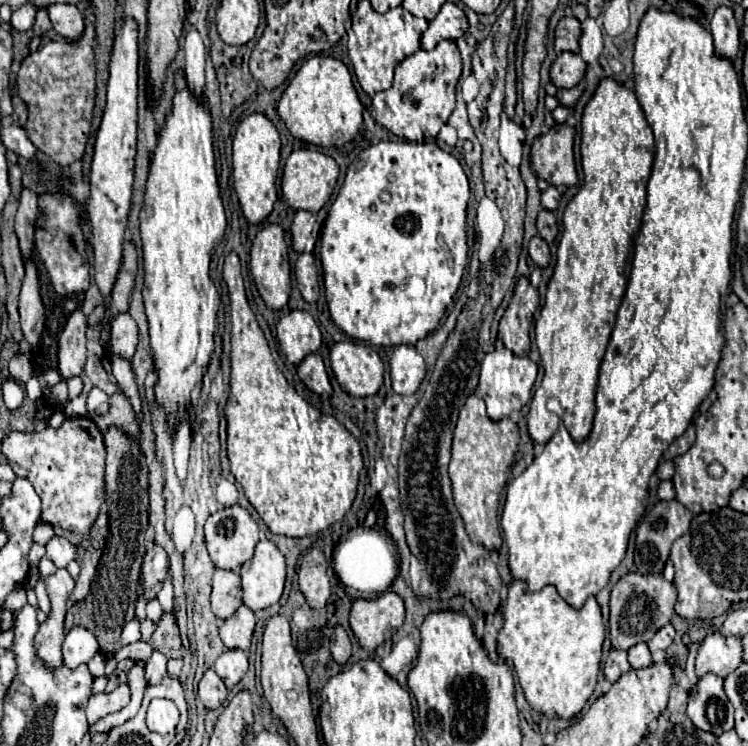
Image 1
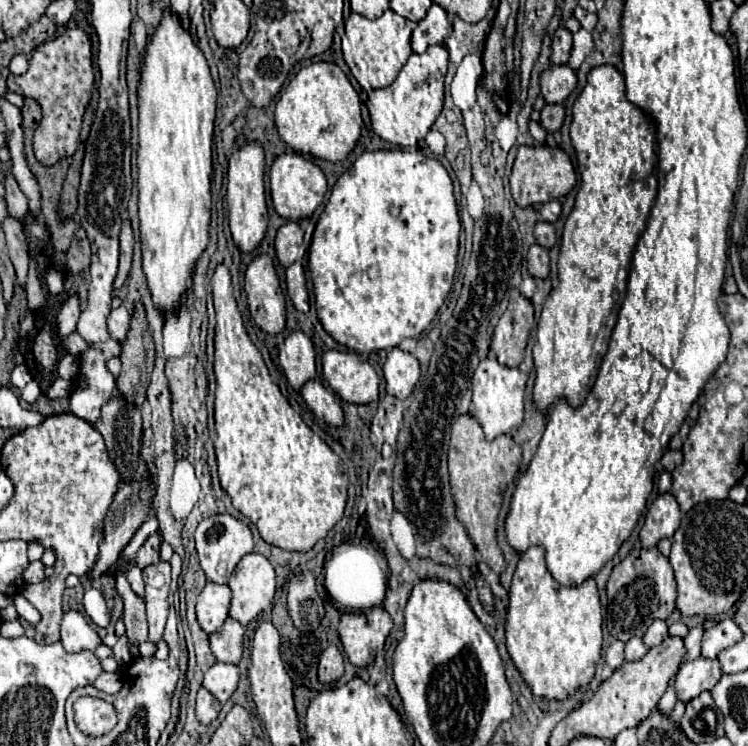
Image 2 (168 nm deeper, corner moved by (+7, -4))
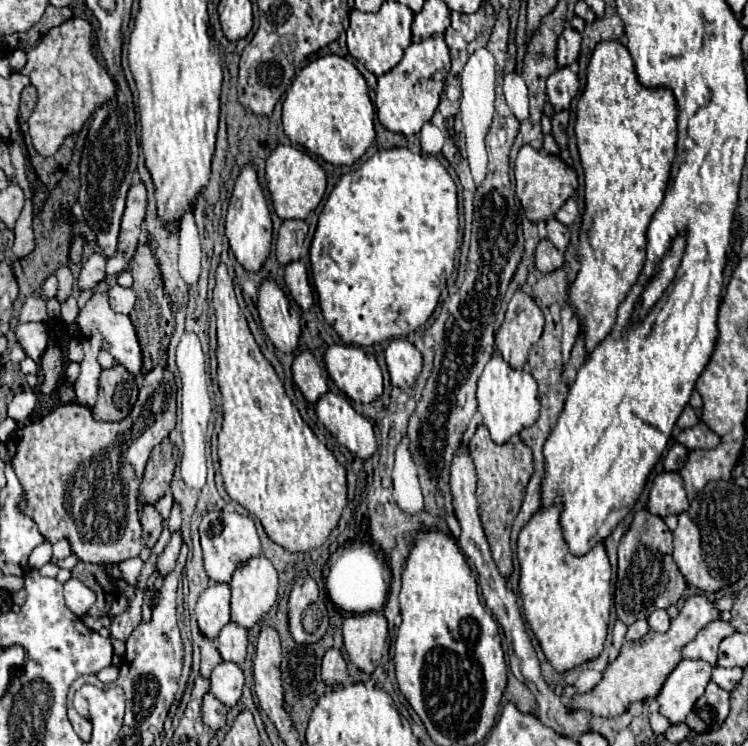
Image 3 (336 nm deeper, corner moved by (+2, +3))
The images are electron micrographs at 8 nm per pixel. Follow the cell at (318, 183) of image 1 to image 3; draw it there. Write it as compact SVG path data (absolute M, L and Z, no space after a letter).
M278 146L266 158L266 186L272 198L272 206L280 220L306 220L312 210L320 204L326 192L326 174L316 160L296 146Z

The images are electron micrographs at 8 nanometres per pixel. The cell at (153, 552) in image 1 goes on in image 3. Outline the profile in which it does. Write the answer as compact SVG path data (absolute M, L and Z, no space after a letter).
M144 504L140 510L140 522L142 522L142 540L148 548L152 548L164 528L164 520L154 508L154 504Z

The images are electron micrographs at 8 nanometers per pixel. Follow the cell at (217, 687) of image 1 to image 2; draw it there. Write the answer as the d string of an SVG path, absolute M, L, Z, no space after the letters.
M201 687L197 693L197 719L203 725L209 725L221 711L221 703L205 689Z

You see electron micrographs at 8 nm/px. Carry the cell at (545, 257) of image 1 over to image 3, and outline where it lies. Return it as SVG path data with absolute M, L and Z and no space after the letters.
M542 240L536 248L536 268L546 274L546 272L554 272L558 268L564 266L564 254L558 252L554 248L554 244L550 240Z

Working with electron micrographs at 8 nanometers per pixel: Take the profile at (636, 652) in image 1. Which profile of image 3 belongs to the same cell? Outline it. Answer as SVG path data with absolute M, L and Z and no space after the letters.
M636 620L634 624L628 626L626 640L640 640L642 636L646 636L646 632L648 632L648 622L646 620Z

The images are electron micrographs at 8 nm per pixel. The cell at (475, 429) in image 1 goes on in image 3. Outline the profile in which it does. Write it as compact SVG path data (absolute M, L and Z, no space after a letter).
M478 426L476 434L470 440L470 454L478 472L478 504L480 504L480 520L486 532L486 538L490 542L492 558L504 578L512 576L512 550L510 550L510 528L512 520L516 518L522 496L526 490L526 484L534 472L532 452L522 442L506 442L506 444L494 444L486 426Z

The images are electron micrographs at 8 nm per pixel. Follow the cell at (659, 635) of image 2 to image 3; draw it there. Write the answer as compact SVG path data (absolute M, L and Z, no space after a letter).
M654 610L648 616L648 624L654 632L666 632L670 628L670 616L666 614L666 610Z

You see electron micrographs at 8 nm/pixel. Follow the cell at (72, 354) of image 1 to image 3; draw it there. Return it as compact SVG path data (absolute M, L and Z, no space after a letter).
M96 252L84 262L84 266L80 270L80 278L78 278L78 288L80 290L96 288L96 284L100 280L104 280L104 276L106 276L106 256Z

